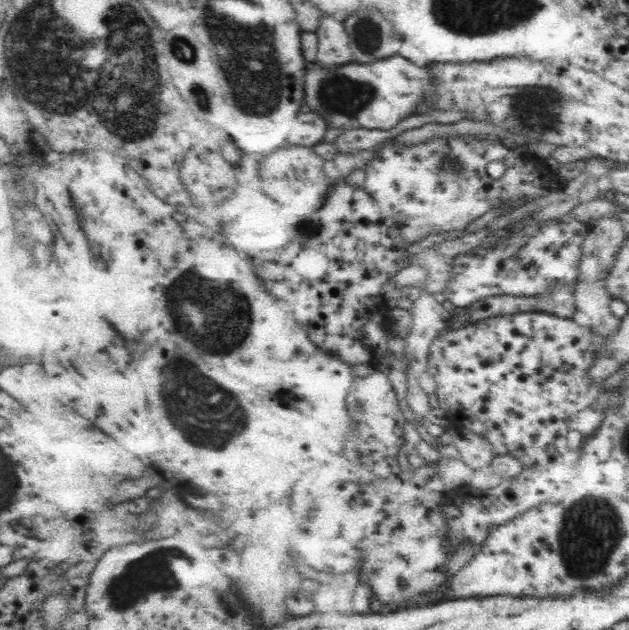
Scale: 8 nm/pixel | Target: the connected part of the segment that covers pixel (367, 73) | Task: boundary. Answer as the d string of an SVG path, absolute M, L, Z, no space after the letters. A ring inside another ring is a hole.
M403 54L375 60L369 64L349 62L343 66L323 68L315 61L305 68L304 110L317 112L332 128L332 134L341 130L365 128L389 130L402 119L415 116L419 102L435 96L433 79L424 63L416 63Z

